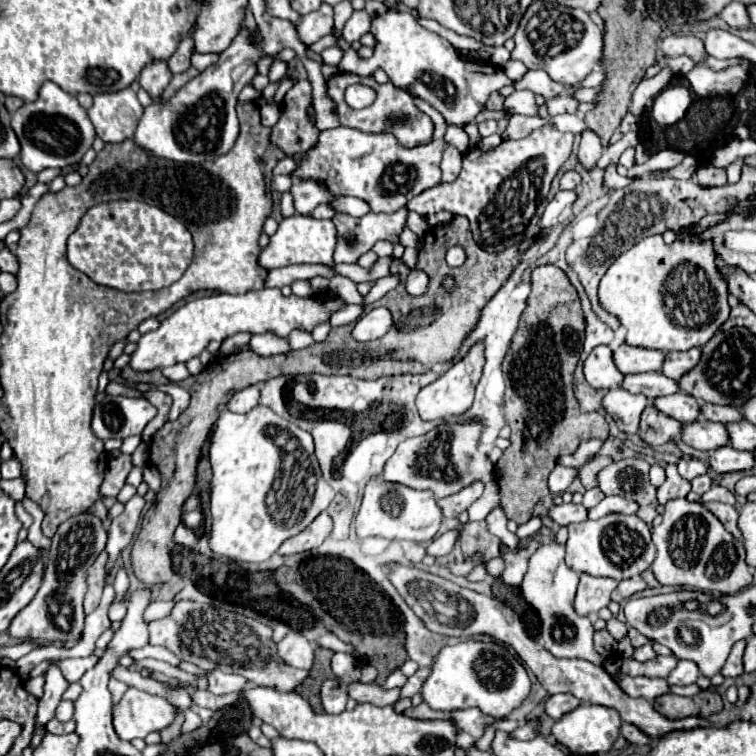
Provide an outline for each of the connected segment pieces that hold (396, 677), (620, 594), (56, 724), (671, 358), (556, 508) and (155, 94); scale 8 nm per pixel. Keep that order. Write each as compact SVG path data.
M396 669L396 671L392 671L390 675L388 675L388 679L386 679L386 683L382 685L384 689L394 689L394 687L402 687L406 683L406 677L402 675L402 671L400 669Z
M630 577L630 579L624 579L624 581L618 583L616 591L612 593L612 599L620 603L620 601L632 597L634 593L638 593L638 591L642 591L642 589L646 589L646 583L644 583L640 577Z
M52 719L52 723L48 723L46 729L48 729L52 735L66 735L66 733L72 733L72 731L74 731L74 721L60 723L58 719Z
M690 349L690 351L672 351L666 353L666 361L662 367L662 373L668 375L670 379L680 379L688 371L692 371L700 363L700 349Z
M574 503L552 505L548 509L548 515L558 525L570 525L570 523L580 523L580 521L586 521L588 519L588 511L582 505L574 505Z
M154 59L152 63L148 63L142 69L140 77L138 77L140 85L150 93L152 99L160 99L162 91L170 83L170 79L172 79L172 71L170 71L168 63L166 61L158 61L158 59Z

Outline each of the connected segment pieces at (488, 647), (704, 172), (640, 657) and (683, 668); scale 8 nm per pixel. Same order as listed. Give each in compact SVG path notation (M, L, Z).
M466 639L456 645L444 645L436 655L428 679L422 687L424 701L436 711L456 711L478 707L488 715L506 717L530 693L530 677L524 665L496 641Z
M706 165L706 167L700 167L696 171L694 181L700 187L722 187L722 185L726 185L726 171L716 169L714 165Z
M646 643L646 645L642 645L642 647L638 647L636 651L634 651L634 655L632 655L636 661L640 661L640 663L646 663L646 661L650 661L650 659L654 659L656 657L656 653L654 653L654 649L652 649L652 645L650 643Z
M678 661L678 667L668 675L670 685L692 685L696 683L700 671L692 661Z

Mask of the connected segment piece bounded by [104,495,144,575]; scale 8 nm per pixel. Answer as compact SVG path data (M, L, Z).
M134 495L128 503L122 515L118 515L116 519L112 519L112 525L108 529L108 541L106 541L106 553L108 553L108 563L106 563L106 575L112 571L118 555L122 553L122 549L132 541L134 531L138 527L138 519L140 513L144 509L144 497Z

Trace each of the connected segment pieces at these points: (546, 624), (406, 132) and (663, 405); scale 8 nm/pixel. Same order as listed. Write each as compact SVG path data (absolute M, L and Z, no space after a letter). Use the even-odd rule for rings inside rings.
M556 541L534 551L534 555L528 561L528 573L522 581L524 599L538 611L542 619L540 637L544 641L544 647L554 657L582 657L590 663L604 665L604 657L594 649L594 643L592 643L592 635L594 635L592 621L588 617L576 615L572 607L572 599L578 587L578 573L566 567L564 553L566 553L564 545L558 545Z
M336 73L330 81L328 81L328 97L334 101L334 113L338 115L340 119L340 125L344 127L352 127L352 129L358 129L358 131L364 131L364 133L392 133L396 137L396 141L402 145L402 147L418 147L418 145L426 145L432 141L432 135L434 135L434 123L432 119L418 111L416 105L412 103L412 97L400 89L396 89L392 83L386 83L386 85L380 85L374 81L374 77L358 77L354 73ZM352 83L364 83L364 85L370 85L376 89L378 97L376 101L370 105L370 107L364 107L364 109L352 109L346 105L344 101L344 91L348 85Z
M682 391L676 395L666 395L664 399L654 399L654 405L658 411L680 421L682 425L694 423L700 417L700 403L692 395Z

